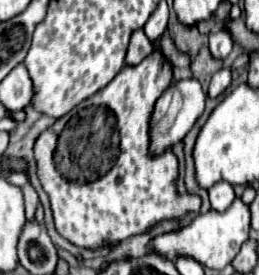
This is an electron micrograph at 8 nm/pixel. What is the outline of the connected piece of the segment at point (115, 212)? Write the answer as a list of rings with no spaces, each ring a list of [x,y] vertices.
[[[146,56],[136,66],[124,66],[114,80],[96,92],[86,104],[108,106],[120,130],[120,154],[114,168],[96,182],[76,184],[68,182],[60,176],[54,164],[54,148],[56,138],[62,132],[68,116],[54,122],[46,128],[34,142],[34,160],[36,172],[42,182],[44,192],[50,198],[54,226],[56,230],[74,246],[82,248],[100,248],[106,244],[118,244],[134,234],[146,232],[156,222],[164,218],[180,218],[186,212],[200,210],[200,198],[194,194],[178,194],[176,192],[176,176],[178,176],[178,160],[172,150],[166,150],[162,156],[148,156],[148,122],[158,96],[172,82],[172,66],[164,56]]]

